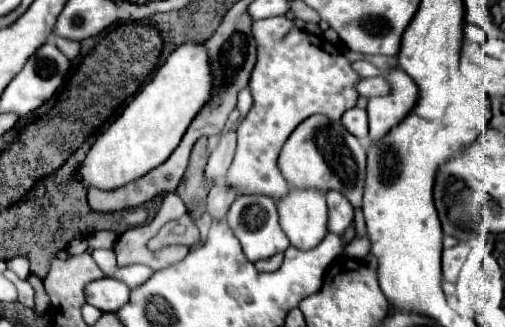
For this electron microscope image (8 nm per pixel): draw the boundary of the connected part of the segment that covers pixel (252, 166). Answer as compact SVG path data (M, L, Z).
M286 16L280 18L280 22L270 26L264 24L264 28L262 20L252 22L252 36L258 42L258 58L248 88L254 96L254 106L238 126L238 146L226 174L226 184L238 188L240 194L264 194L270 198L284 196L290 186L282 178L276 158L288 134L312 114L340 120L358 98L354 84L360 76L350 68L350 62L342 52L322 38L296 30L294 22Z

